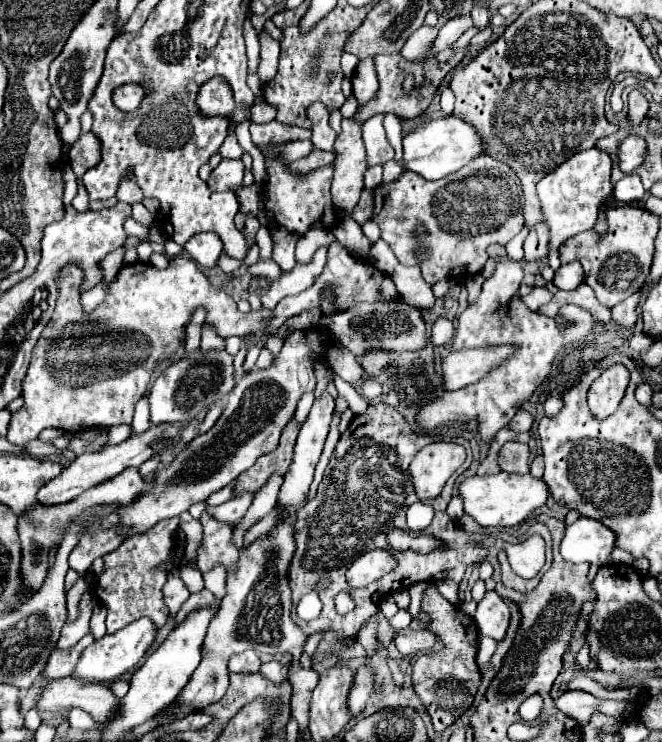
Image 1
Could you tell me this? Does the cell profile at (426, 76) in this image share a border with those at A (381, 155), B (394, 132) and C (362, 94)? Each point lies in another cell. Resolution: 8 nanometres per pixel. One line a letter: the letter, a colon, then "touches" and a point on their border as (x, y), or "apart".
A: touches (372, 116)
B: touches (394, 114)
C: touches (377, 82)

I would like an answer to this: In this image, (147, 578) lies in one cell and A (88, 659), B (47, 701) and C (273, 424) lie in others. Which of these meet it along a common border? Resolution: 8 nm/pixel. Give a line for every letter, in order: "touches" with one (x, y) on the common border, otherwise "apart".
A: touches (136, 620)
B: apart
C: touches (150, 528)

